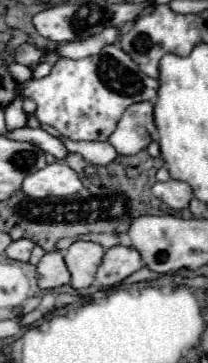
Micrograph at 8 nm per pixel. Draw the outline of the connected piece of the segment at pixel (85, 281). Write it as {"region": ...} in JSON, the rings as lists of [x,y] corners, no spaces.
{"region":[[[75,241],[65,253],[65,263],[71,271],[71,287],[87,289],[95,281],[95,271],[103,261],[105,249],[97,243]]]}

